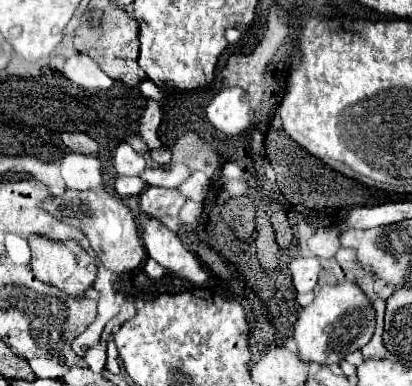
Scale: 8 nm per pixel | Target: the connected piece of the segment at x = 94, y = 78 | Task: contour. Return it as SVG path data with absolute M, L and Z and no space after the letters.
M76 53L66 59L64 77L82 89L108 89L112 79L100 69L100 65L86 53Z

